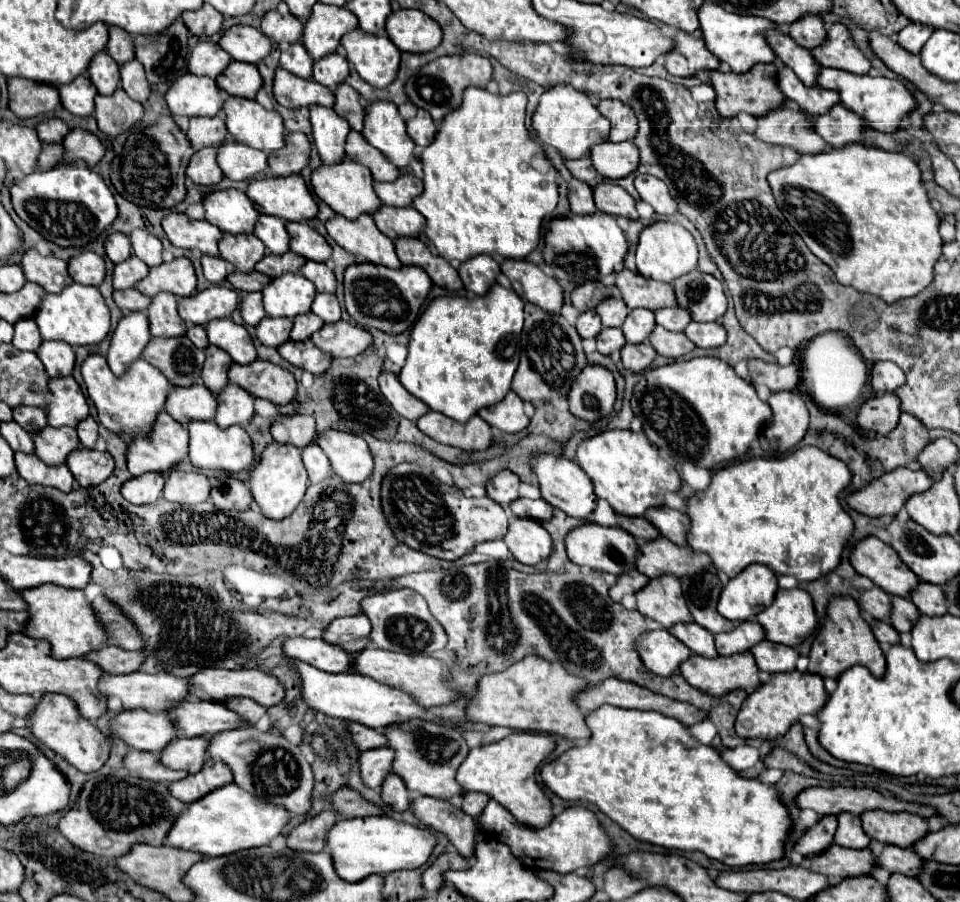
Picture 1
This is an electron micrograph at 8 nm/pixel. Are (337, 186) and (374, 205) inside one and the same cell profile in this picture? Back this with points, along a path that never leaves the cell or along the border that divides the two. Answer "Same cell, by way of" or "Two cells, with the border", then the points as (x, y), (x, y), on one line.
Same cell, by way of (355, 194)

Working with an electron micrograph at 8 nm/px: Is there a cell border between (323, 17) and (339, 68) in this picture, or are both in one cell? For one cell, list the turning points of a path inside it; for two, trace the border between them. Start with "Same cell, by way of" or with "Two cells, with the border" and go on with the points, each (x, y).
Two cells, with the border (315, 61), (321, 60), (322, 58), (329, 56), (330, 54), (334, 54), (334, 52), (342, 52)

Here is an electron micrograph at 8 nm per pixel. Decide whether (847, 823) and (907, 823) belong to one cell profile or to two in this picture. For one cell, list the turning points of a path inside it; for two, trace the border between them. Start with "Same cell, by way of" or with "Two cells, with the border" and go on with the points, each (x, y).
Two cells, with the border (860, 815), (862, 828), (864, 829), (864, 832), (871, 838), (871, 841), (873, 843)

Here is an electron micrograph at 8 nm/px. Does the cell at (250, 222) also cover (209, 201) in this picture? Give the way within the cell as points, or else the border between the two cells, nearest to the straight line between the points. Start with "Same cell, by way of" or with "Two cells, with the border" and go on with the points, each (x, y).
Same cell, by way of (233, 211)

